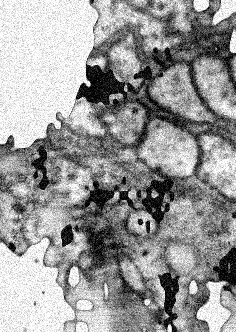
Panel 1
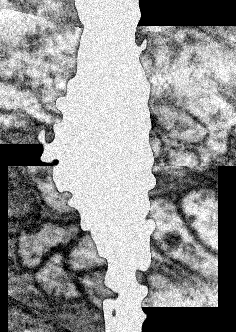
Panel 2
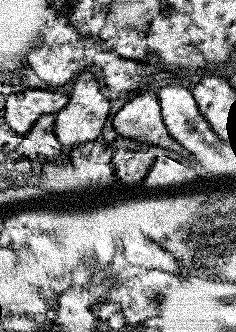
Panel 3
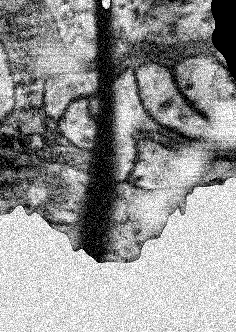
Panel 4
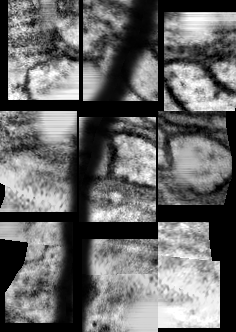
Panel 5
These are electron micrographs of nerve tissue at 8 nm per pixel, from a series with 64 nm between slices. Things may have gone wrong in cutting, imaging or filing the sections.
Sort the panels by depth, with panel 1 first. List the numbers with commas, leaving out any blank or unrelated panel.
1, 4, 2, 3, 5

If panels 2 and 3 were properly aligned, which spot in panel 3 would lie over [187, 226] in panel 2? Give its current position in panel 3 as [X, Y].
[203, 112]

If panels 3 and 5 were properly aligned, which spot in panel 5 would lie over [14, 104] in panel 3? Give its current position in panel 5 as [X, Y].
[41, 71]

